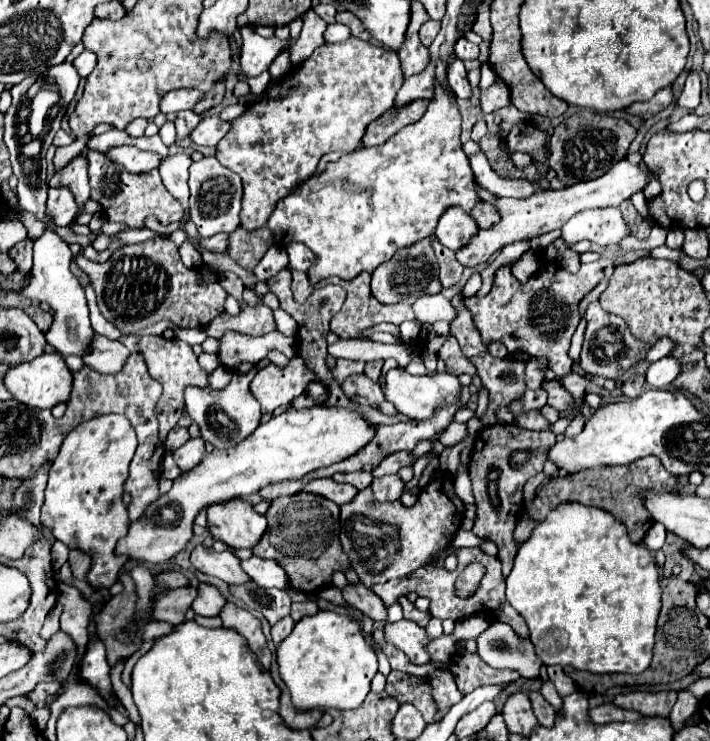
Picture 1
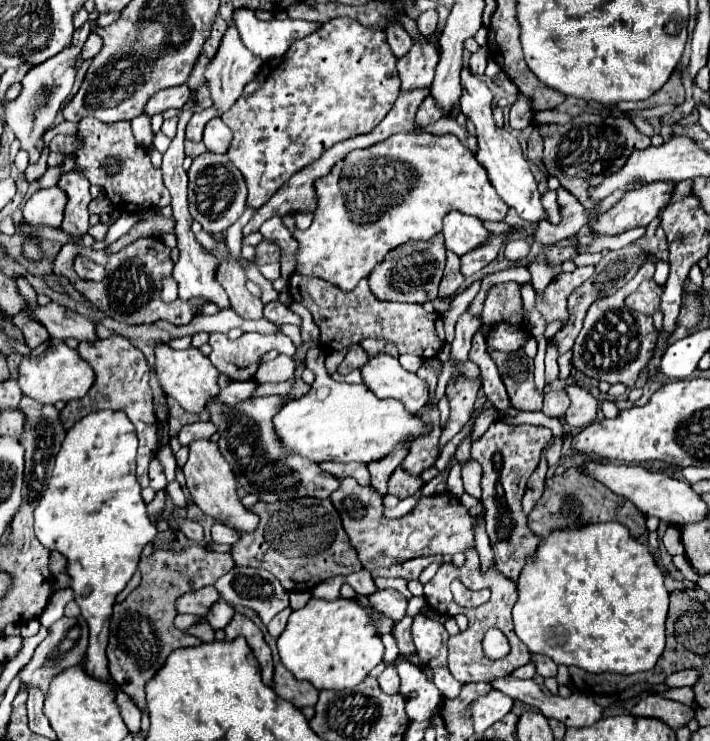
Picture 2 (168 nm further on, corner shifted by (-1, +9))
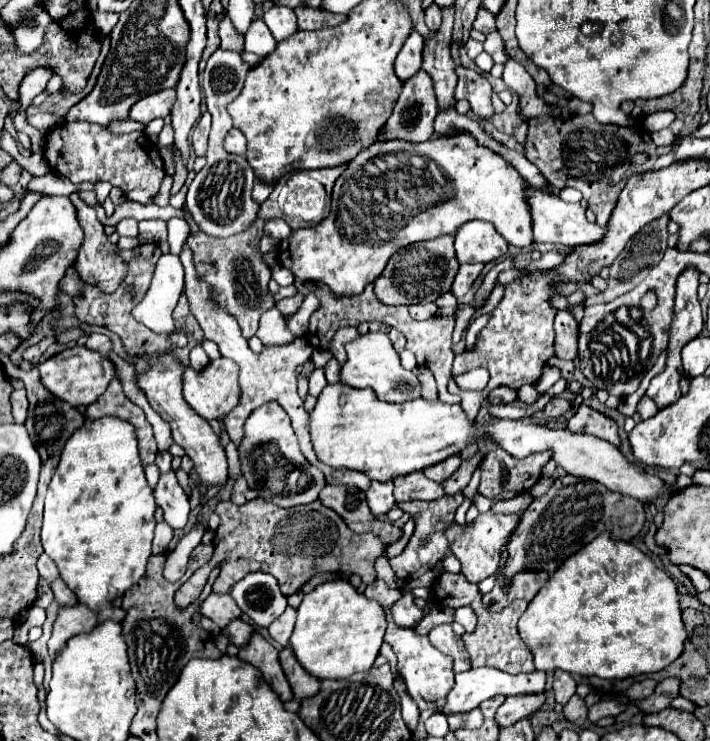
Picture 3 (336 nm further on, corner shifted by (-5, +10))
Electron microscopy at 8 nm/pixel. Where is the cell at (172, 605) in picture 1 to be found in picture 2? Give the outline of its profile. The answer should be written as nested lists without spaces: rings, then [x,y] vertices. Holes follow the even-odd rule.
[[[207,585],[195,591],[189,591],[185,595],[181,595],[175,601],[175,607],[179,613],[193,613],[193,615],[205,615],[209,611],[209,607],[219,599],[219,593],[215,587]]]

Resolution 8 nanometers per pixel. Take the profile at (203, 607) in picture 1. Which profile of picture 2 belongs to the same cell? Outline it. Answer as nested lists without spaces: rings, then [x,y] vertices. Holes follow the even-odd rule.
[[[217,601],[211,605],[209,613],[207,613],[207,621],[211,623],[213,629],[223,629],[229,621],[231,621],[231,615],[233,615],[233,607],[227,603],[227,601]]]

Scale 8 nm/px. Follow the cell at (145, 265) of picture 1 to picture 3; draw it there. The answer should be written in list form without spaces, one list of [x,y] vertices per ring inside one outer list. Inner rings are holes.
[[[141,244],[135,250],[119,250],[119,256],[129,264],[129,272],[127,272],[127,278],[121,282],[121,288],[115,290],[113,294],[103,294],[101,290],[95,290],[93,286],[83,284],[75,268],[71,268],[65,274],[65,278],[61,282],[61,290],[73,298],[75,314],[77,314],[79,322],[91,324],[91,326],[103,326],[103,328],[115,332],[121,338],[121,344],[123,344],[127,356],[135,358],[135,356],[153,354],[153,352],[169,352],[171,342],[169,342],[167,334],[155,334],[153,330],[139,324],[131,316],[133,306],[139,304],[149,290],[149,284],[151,284],[151,278],[153,278],[153,272],[155,272],[155,264],[161,256],[159,246],[157,244]]]

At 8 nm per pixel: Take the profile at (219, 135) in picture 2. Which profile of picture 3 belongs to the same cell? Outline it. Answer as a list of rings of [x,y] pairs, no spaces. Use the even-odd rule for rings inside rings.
[[[231,128],[229,134],[225,136],[225,142],[223,142],[225,150],[231,152],[231,154],[245,154],[247,152],[247,140],[243,136],[243,132],[239,132],[237,128]]]

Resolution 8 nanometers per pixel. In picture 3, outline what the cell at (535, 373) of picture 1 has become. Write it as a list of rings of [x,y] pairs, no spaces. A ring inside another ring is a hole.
[[[663,214],[659,218],[655,218],[655,222],[649,222],[647,226],[643,226],[635,238],[631,238],[631,244],[627,244],[625,252],[621,254],[621,258],[617,258],[613,264],[611,264],[611,278],[607,282],[607,290],[597,294],[597,296],[589,296],[585,300],[585,306],[591,306],[591,304],[603,304],[603,302],[611,302],[615,300],[617,296],[633,290],[637,284],[641,284],[645,280],[645,276],[649,274],[649,270],[661,262],[665,250],[667,250],[667,224],[669,224],[669,214]]]

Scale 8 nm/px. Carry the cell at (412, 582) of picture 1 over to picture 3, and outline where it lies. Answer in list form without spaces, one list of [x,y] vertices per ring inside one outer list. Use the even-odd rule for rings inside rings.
[[[463,494],[443,496],[443,500],[439,498],[439,500],[433,500],[433,502],[421,502],[421,500],[397,502],[397,506],[415,520],[415,532],[413,532],[409,544],[405,546],[405,550],[399,556],[391,558],[391,568],[397,574],[397,578],[403,578],[403,580],[419,578],[425,572],[429,572],[443,558],[443,554],[447,550],[445,528],[455,522],[455,512],[461,506],[461,502],[463,502]]]

